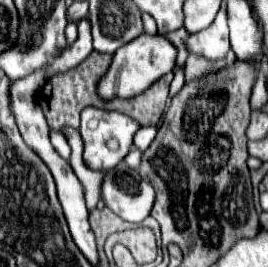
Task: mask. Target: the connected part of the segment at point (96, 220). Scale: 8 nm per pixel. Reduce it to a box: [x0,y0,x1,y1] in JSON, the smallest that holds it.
[89,207,133,251]

